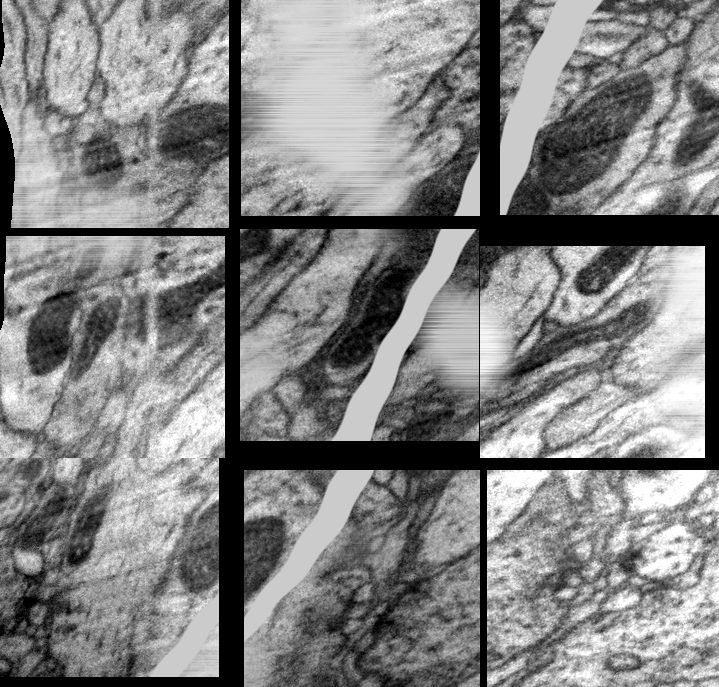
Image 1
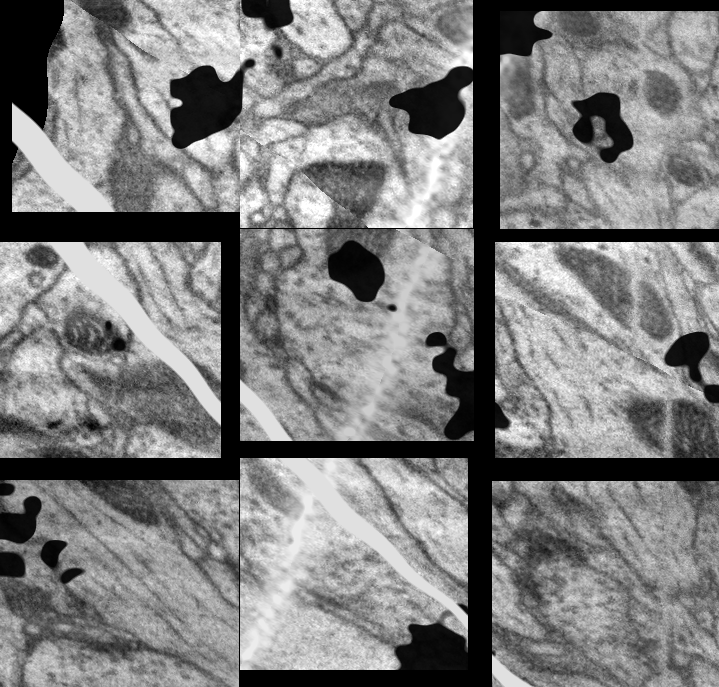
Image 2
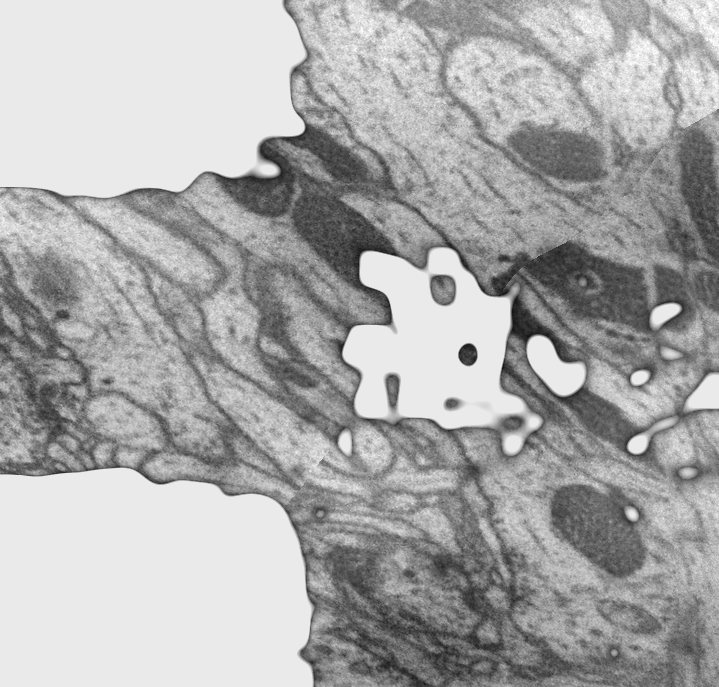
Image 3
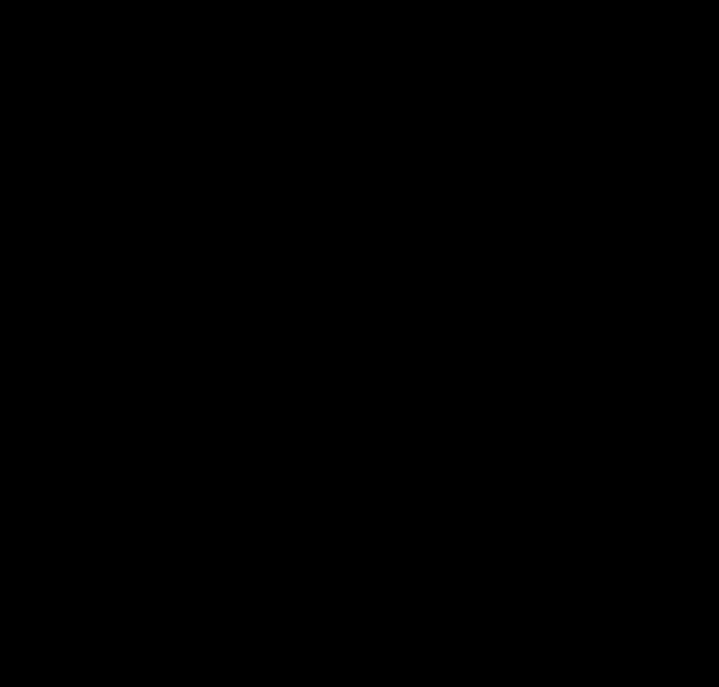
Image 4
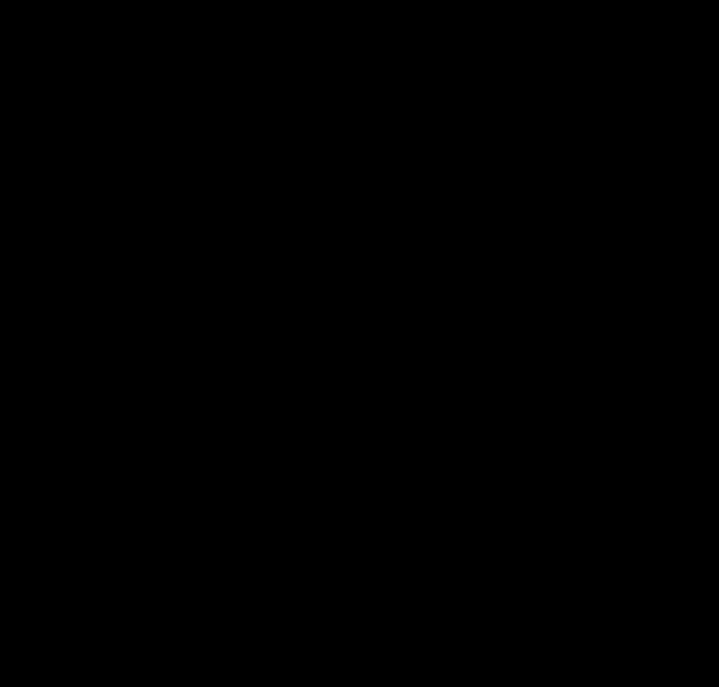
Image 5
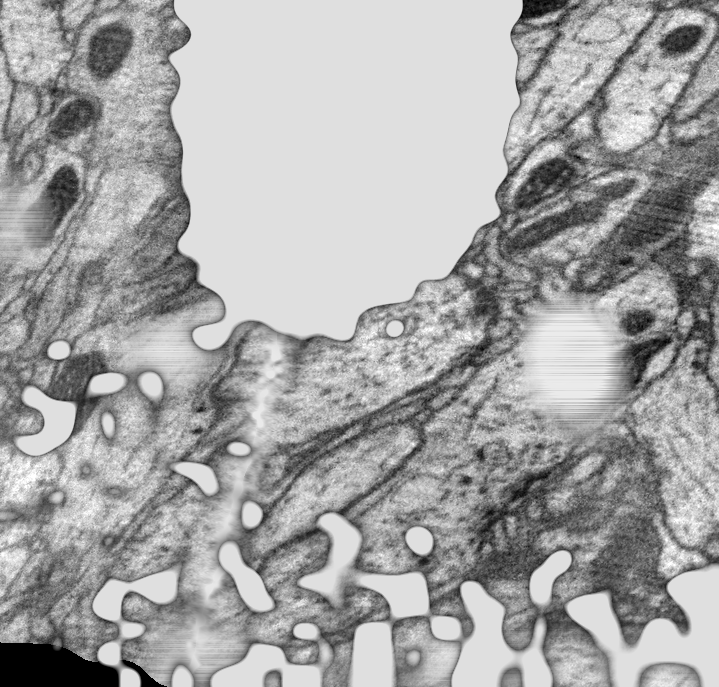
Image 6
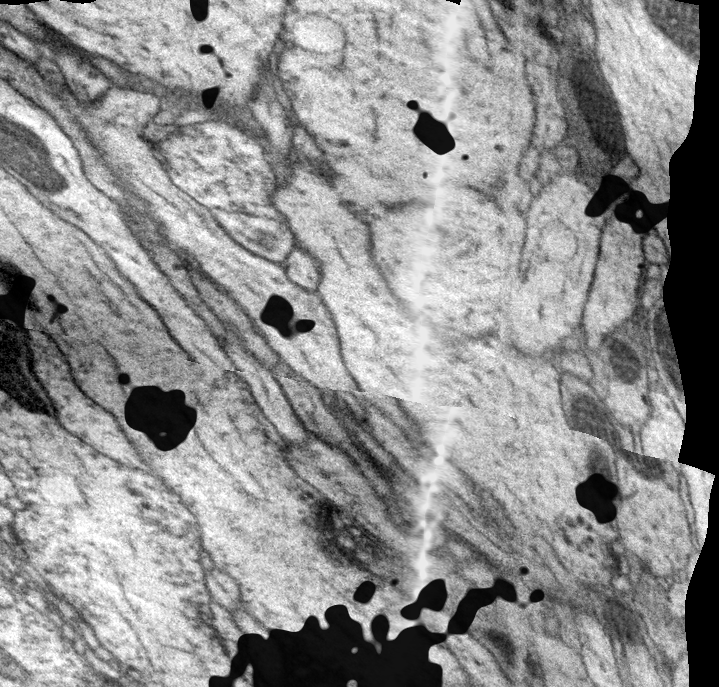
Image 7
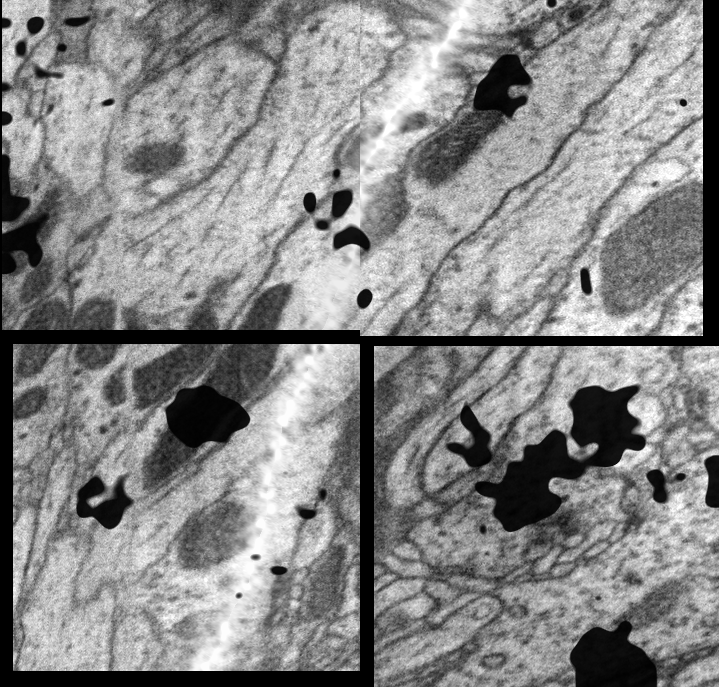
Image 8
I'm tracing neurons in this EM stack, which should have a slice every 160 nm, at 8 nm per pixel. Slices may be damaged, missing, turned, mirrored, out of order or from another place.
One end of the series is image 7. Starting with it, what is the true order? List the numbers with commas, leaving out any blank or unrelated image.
7, 8, 3, 1, 6, 2

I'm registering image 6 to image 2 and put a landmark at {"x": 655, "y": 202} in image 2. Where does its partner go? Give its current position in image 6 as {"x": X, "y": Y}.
{"x": 117, "y": 155}

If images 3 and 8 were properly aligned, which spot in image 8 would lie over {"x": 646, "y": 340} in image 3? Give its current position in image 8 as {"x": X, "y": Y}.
{"x": 140, "y": 357}

